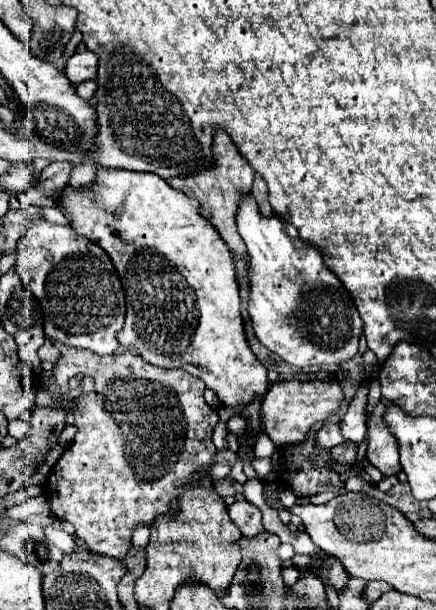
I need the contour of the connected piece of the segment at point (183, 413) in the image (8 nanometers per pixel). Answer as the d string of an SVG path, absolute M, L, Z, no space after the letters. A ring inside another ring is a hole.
M59 345L59 349L63 357L55 363L53 373L61 389L67 389L67 381L75 375L89 375L95 379L95 389L79 397L75 405L77 435L47 477L47 497L51 499L53 515L75 525L75 535L83 547L99 555L125 559L131 549L133 529L139 523L151 525L157 515L173 515L183 489L193 481L209 479L223 499L237 493L235 479L223 477L215 481L209 473L217 453L211 435L219 417L217 411L205 403L205 383L199 377L193 377L183 369L163 369L145 363L131 353L99 357L93 351L71 349L67 345ZM197 471L201 471L201 479L193 479Z

